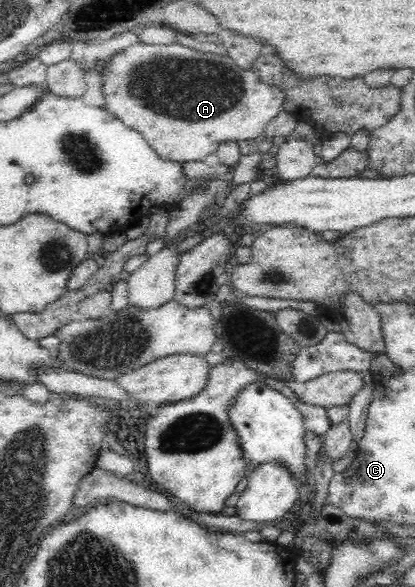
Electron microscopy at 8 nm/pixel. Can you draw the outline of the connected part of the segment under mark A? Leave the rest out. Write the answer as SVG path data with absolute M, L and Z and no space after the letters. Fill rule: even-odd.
M136 42L126 47L118 57L104 69L102 79L104 87L101 92L106 100L104 109L110 111L117 119L130 129L140 133L156 149L161 158L172 161L204 161L223 142L244 140L259 141L265 134L266 127L282 111L286 102L286 92L272 84L262 81L251 69L242 69L230 56L214 53L198 53L179 43L172 45L150 45ZM152 105L166 105L166 109L148 109Z

